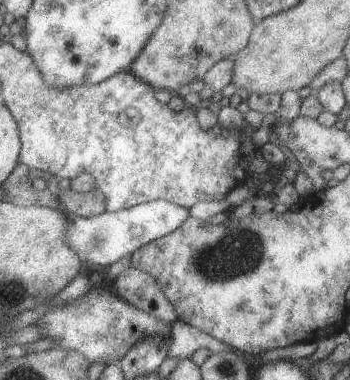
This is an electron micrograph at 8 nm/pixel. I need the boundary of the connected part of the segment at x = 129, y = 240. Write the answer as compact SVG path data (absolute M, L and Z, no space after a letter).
M155 200L128 210L107 211L88 218L69 211L65 211L65 215L69 221L65 237L80 258L91 267L111 267L144 245L177 231L189 219L189 209L167 200Z

